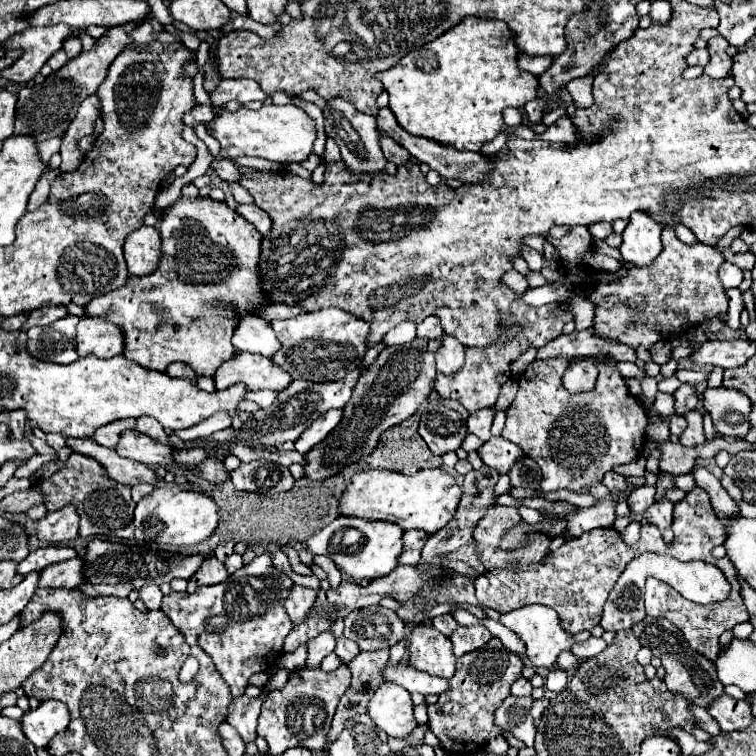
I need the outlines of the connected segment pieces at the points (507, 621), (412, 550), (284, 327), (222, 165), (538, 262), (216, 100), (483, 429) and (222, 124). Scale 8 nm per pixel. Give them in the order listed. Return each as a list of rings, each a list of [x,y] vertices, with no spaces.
[[[525,605],[525,607],[517,609],[517,611],[511,611],[509,615],[503,615],[501,623],[507,629],[515,631],[525,641],[527,657],[533,663],[533,667],[551,669],[555,665],[557,655],[563,649],[571,649],[575,645],[575,637],[569,631],[565,631],[557,611],[553,611],[553,607],[547,607],[547,605]]]
[[[405,531],[403,533],[403,553],[399,555],[399,565],[417,565],[421,559],[421,549],[427,541],[425,531]]]
[[[337,307],[305,313],[295,319],[273,321],[271,325],[277,333],[277,339],[281,339],[281,351],[273,357],[273,361],[289,371],[293,379],[305,379],[315,383],[339,381],[345,377],[351,365],[361,365],[367,351],[369,323]]]
[[[221,159],[219,163],[213,163],[211,169],[213,169],[223,181],[229,181],[229,183],[239,183],[239,179],[241,179],[239,169],[237,169],[231,161],[227,161],[227,159]]]
[[[527,247],[525,249],[525,255],[523,255],[523,259],[529,263],[529,268],[533,271],[540,272],[543,266],[543,255],[541,253],[537,253],[535,249],[531,249],[531,247]]]
[[[235,79],[235,81],[221,81],[221,87],[211,93],[211,101],[215,107],[225,105],[229,101],[239,101],[241,105],[247,105],[251,101],[265,101],[267,95],[253,79]]]
[[[489,409],[489,411],[475,411],[467,419],[469,433],[477,435],[483,441],[487,441],[491,437],[491,423],[493,423],[493,409]]]
[[[263,105],[253,111],[242,106],[237,111],[223,111],[209,123],[211,135],[221,143],[223,157],[261,157],[277,163],[301,163],[313,153],[315,121],[295,105]]]

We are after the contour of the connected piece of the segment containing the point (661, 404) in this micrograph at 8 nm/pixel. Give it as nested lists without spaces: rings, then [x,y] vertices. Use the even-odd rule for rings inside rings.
[[[657,393],[655,397],[655,403],[653,403],[653,409],[659,413],[659,415],[673,415],[673,397],[669,393]]]

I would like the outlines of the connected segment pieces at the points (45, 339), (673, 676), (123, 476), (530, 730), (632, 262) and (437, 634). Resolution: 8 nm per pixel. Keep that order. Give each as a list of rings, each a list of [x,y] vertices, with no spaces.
[[[67,315],[45,327],[31,327],[27,331],[29,353],[37,359],[45,359],[61,365],[77,361],[79,359],[77,347],[75,347],[77,323],[79,323],[79,317]]]
[[[645,617],[643,621],[639,621],[639,623],[633,625],[633,633],[637,635],[637,639],[641,639],[643,647],[649,647],[653,651],[653,655],[663,661],[663,667],[667,671],[665,685],[667,685],[667,689],[671,693],[683,695],[693,705],[699,705],[699,707],[705,707],[705,709],[715,699],[719,699],[723,695],[723,685],[717,683],[717,679],[713,677],[713,663],[705,655],[699,655],[697,651],[693,651],[685,643],[685,639],[681,637],[679,629],[673,623],[669,623],[665,619]]]
[[[67,439],[67,445],[83,455],[89,455],[93,459],[97,459],[109,473],[109,477],[113,477],[115,481],[127,483],[127,485],[139,485],[139,483],[151,483],[151,485],[159,485],[163,479],[157,477],[157,473],[137,461],[129,461],[123,459],[115,453],[115,449],[107,449],[97,445],[93,439]]]
[[[509,695],[501,703],[501,707],[497,709],[497,713],[495,713],[495,723],[503,731],[511,731],[527,747],[531,747],[533,745],[533,739],[535,739],[533,717],[529,715],[531,703],[533,703],[531,697],[515,697],[515,695]]]
[[[635,211],[629,225],[623,231],[623,243],[619,247],[621,267],[645,267],[651,265],[661,253],[661,225],[655,223],[647,213]]]
[[[419,625],[409,639],[409,665],[435,677],[451,679],[455,673],[455,655],[449,639],[433,625]]]

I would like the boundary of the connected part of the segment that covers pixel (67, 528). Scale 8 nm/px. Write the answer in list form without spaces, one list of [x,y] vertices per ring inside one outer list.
[[[61,507],[57,511],[49,511],[43,519],[35,521],[35,533],[39,541],[45,543],[63,543],[77,537],[79,531],[79,515],[75,507]]]

